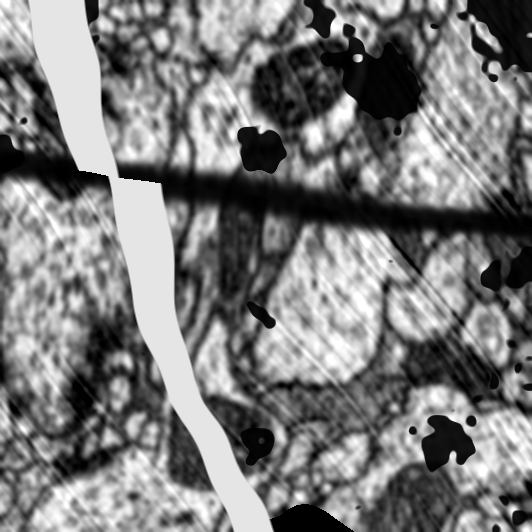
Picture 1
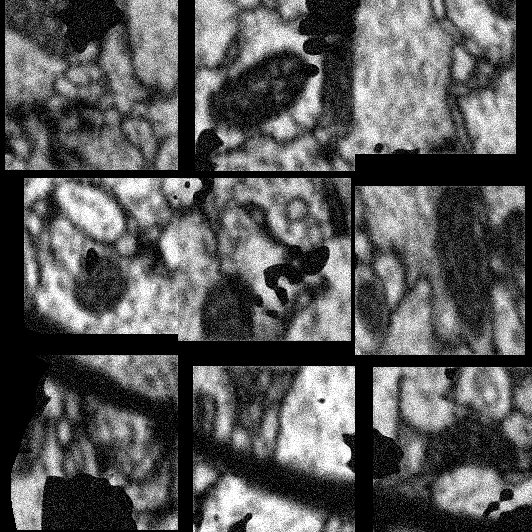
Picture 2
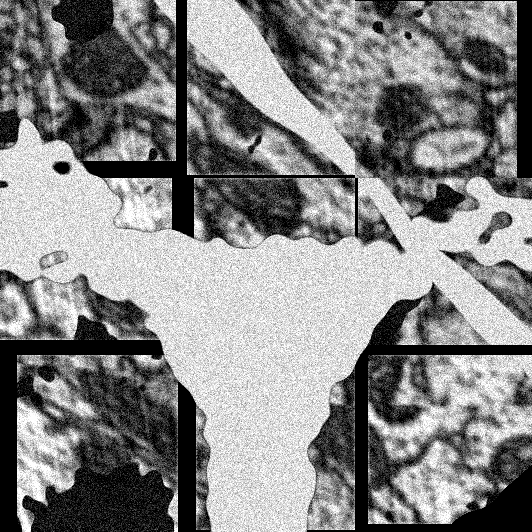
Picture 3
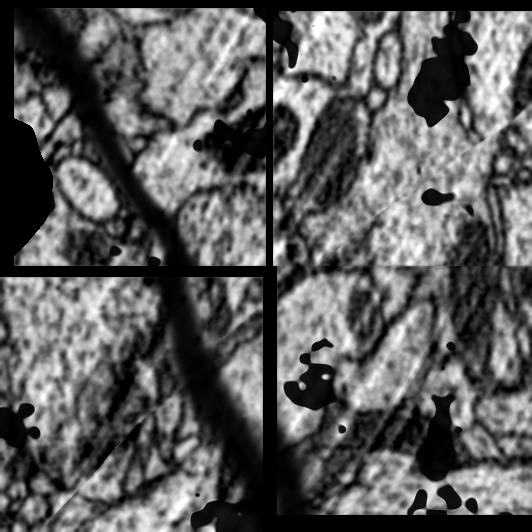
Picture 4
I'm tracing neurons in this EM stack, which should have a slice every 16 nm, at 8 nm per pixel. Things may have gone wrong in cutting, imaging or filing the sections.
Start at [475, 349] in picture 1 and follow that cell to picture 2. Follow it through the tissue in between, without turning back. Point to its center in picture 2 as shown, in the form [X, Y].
[484, 383]

